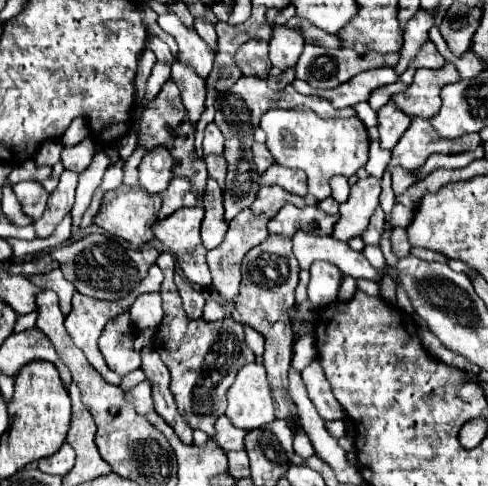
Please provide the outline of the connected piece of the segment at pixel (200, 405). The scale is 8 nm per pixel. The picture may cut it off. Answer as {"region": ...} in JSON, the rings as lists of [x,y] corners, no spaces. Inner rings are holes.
{"region":[[[161,253],[157,259],[157,265],[161,267],[165,279],[161,283],[161,299],[163,299],[163,311],[165,317],[157,329],[155,337],[155,351],[161,355],[163,363],[167,365],[171,373],[171,393],[175,397],[177,409],[183,415],[183,419],[193,427],[201,429],[207,435],[215,433],[215,421],[221,417],[227,409],[227,389],[231,387],[237,367],[255,361],[253,351],[245,345],[243,339],[243,327],[235,323],[233,319],[223,319],[221,323],[205,323],[203,319],[191,321],[187,319],[181,297],[177,293],[177,287],[173,283],[173,271],[175,271],[175,259],[169,253]]]}

